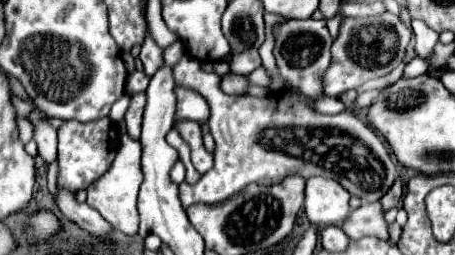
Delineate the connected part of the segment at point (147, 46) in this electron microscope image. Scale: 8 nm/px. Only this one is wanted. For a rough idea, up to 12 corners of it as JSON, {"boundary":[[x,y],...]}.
{"boundary":[[145,37],[139,59],[151,77],[163,67],[163,51]]}

